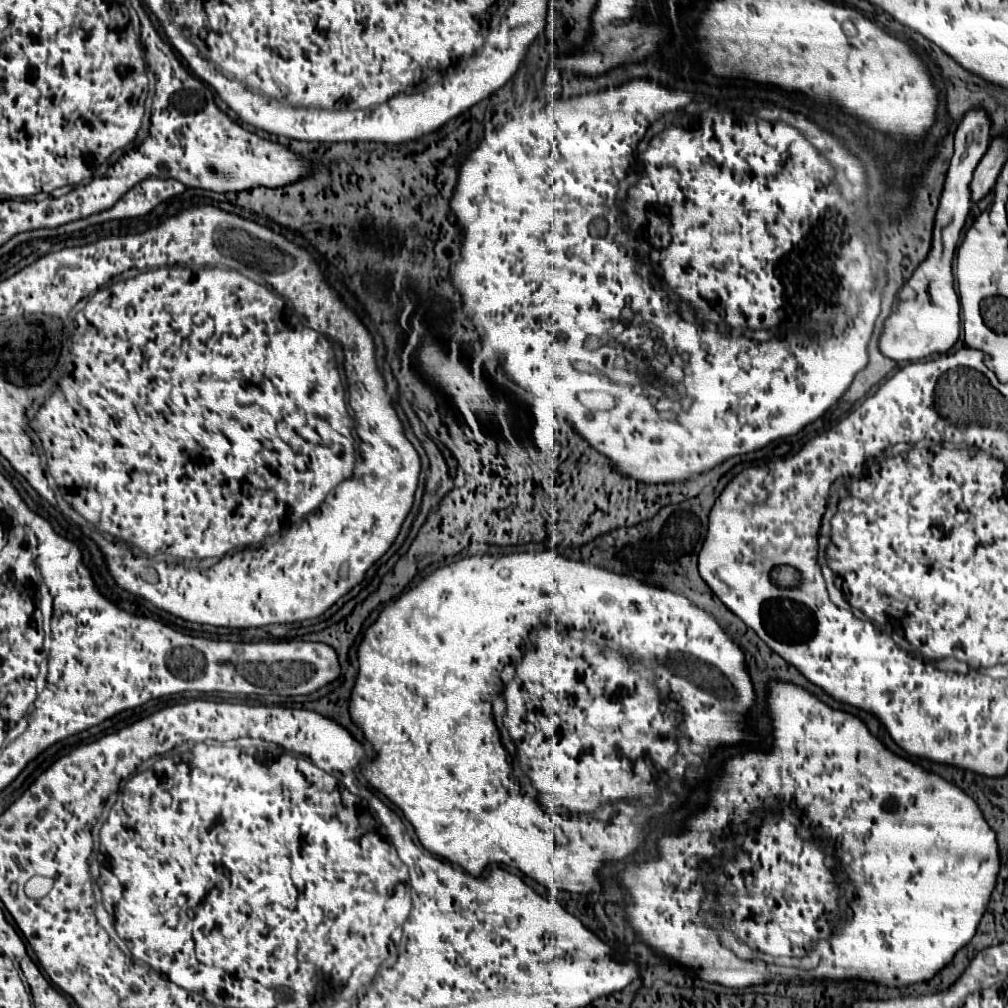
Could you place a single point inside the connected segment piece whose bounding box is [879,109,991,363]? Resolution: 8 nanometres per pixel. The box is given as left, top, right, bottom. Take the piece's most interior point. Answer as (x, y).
(930, 324)

